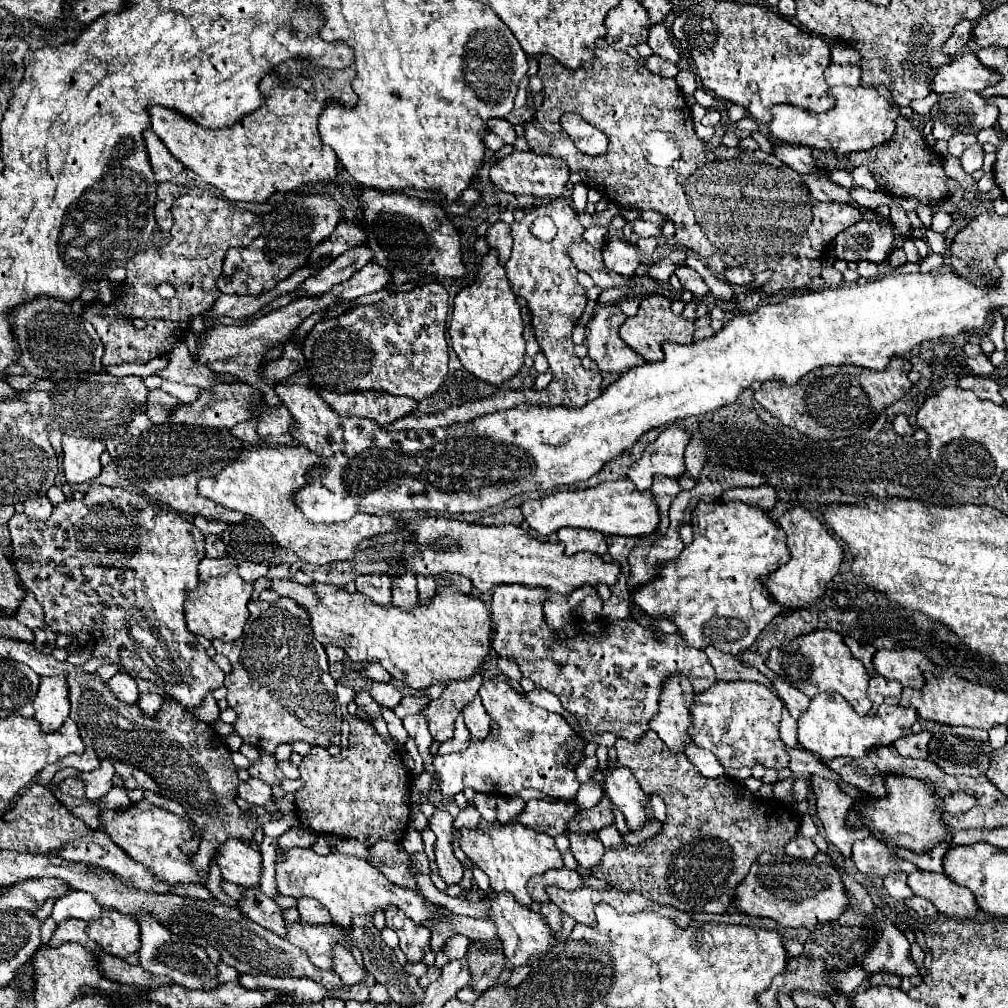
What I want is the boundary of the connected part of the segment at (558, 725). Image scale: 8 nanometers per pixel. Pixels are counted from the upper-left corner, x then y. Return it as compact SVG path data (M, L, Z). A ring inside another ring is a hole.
M488 679L482 683L478 693L488 715L500 725L500 733L496 739L472 739L470 747L462 753L436 755L432 765L438 775L440 793L444 797L454 797L466 787L472 787L480 793L516 795L522 789L538 789L554 799L574 801L580 783L574 771L566 769L562 763L566 759L566 753L582 749L582 741L566 723L566 719L558 713L550 713L542 707L532 705L526 695L516 693L506 681ZM566 735L574 735L574 741Z

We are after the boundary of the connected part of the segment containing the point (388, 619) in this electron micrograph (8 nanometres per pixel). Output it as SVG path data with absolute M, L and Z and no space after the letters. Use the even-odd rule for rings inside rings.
M272 579L272 591L276 591L280 597L290 597L298 601L312 619L314 637L326 645L338 645L344 649L344 653L352 661L378 661L396 681L406 683L414 689L428 689L434 683L450 683L456 679L468 679L472 677L486 661L492 657L492 621L486 605L476 599L460 593L456 587L438 587L436 595L426 605L416 605L412 611L402 611L398 607L380 607L370 603L360 593L346 593L344 589L338 589L336 585L300 585L292 579Z

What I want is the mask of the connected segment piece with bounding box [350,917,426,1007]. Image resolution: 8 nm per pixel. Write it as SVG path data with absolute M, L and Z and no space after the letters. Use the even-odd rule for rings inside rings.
M354 917L354 925L350 925L350 943L356 945L364 957L364 969L376 979L376 983L382 983L388 989L388 995L394 1003L402 1007L414 1007L424 999L424 991L414 975L410 975L402 965L398 965L394 949L384 943L380 937L380 929L374 927L372 917Z

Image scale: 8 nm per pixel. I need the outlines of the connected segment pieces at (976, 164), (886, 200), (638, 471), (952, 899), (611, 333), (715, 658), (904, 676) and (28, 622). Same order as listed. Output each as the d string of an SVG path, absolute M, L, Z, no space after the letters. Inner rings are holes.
M974 143L972 147L968 147L960 157L962 169L970 175L982 167L982 161L984 161L984 149L982 149L980 143Z
M852 187L850 195L854 199L854 205L858 205L862 211L878 209L882 205L888 205L888 207L892 205L892 199L886 193L882 193L880 189L878 191L868 191L864 187Z
M666 427L628 471L628 477L634 481L638 491L648 491L657 474L674 479L680 477L684 473L684 449L688 441L688 433L680 427Z
M916 869L908 875L908 885L914 891L914 895L930 899L934 907L948 917L964 919L974 917L978 911L970 889L950 881L950 877L942 873L926 873L922 869Z
M600 305L590 323L588 355L596 361L600 371L622 373L630 367L642 365L642 357L634 353L618 335L626 315L618 305Z
M714 647L706 649L706 655L716 671L716 677L720 681L758 681L762 685L766 685L768 689L774 691L772 683L768 677L764 677L756 667L748 665L742 661L742 655L730 655L730 653L722 653Z
M900 649L900 651L876 651L874 669L878 675L890 681L898 681L902 687L922 689L924 673L934 669L934 665L924 657L924 653L916 649Z
M26 591L26 599L24 599L24 603L18 607L16 613L18 613L16 619L18 619L20 623L24 623L28 629L38 631L38 629L44 627L44 611L42 611L42 607L38 605L38 601L34 599L34 595L32 595L30 591Z

